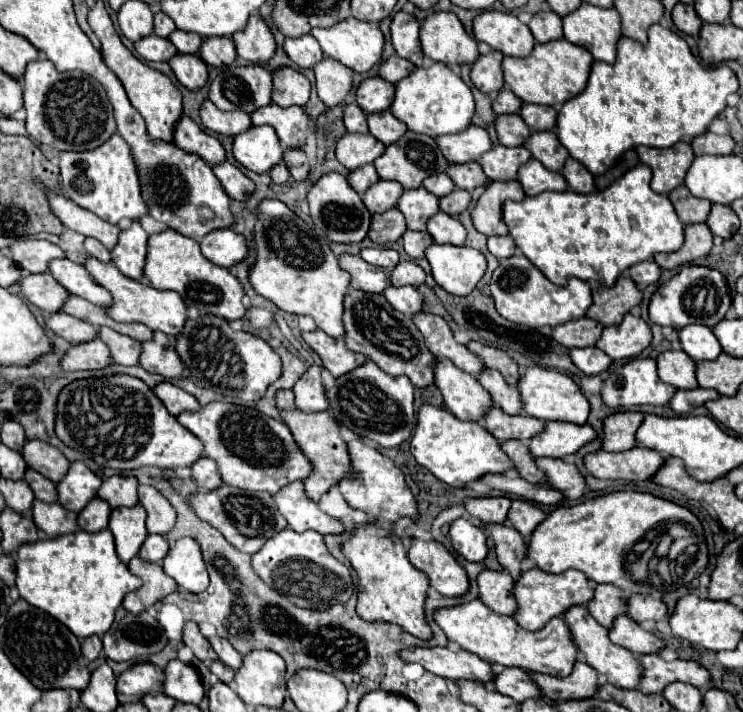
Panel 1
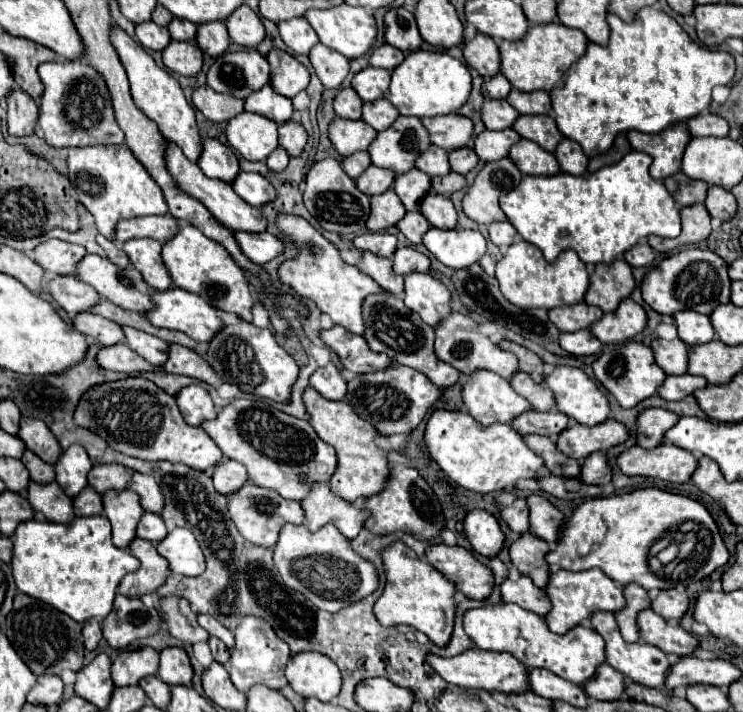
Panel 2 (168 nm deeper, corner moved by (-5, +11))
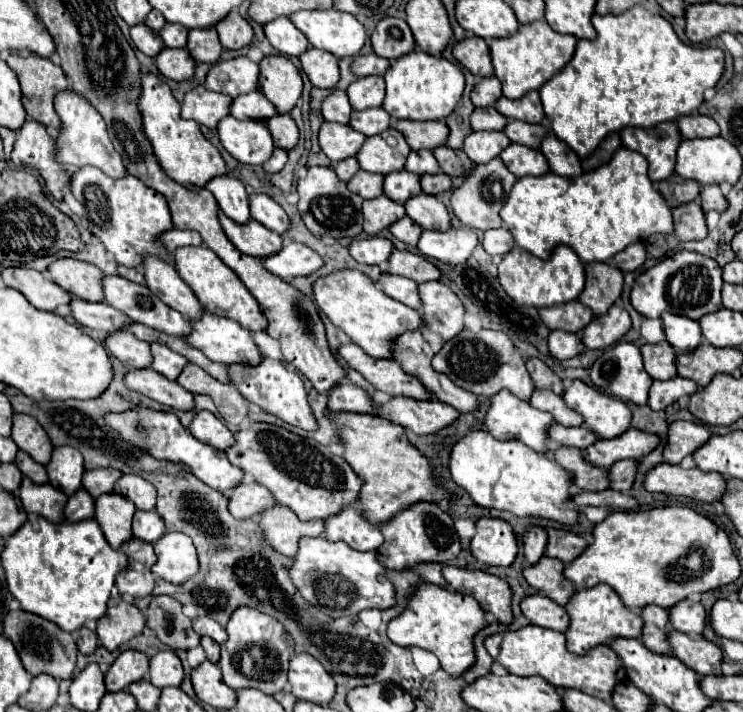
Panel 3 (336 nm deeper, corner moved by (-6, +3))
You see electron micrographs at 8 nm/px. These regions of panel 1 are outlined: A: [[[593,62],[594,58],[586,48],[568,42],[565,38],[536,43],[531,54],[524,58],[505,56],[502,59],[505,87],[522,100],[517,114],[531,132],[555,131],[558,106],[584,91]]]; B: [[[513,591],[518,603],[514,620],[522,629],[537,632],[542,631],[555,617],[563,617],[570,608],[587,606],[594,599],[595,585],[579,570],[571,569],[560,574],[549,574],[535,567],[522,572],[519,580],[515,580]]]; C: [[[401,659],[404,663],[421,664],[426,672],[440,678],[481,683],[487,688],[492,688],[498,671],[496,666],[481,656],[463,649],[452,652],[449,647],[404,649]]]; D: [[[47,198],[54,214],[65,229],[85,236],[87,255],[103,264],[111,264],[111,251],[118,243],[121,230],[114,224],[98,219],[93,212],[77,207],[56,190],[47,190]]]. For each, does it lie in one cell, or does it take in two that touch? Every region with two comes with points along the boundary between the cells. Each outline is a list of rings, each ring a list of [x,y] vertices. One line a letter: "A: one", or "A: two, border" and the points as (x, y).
A: two, border (523, 103), (540, 104), (557, 106)
B: one
C: one
D: two, border (85, 237), (91, 236), (111, 250)

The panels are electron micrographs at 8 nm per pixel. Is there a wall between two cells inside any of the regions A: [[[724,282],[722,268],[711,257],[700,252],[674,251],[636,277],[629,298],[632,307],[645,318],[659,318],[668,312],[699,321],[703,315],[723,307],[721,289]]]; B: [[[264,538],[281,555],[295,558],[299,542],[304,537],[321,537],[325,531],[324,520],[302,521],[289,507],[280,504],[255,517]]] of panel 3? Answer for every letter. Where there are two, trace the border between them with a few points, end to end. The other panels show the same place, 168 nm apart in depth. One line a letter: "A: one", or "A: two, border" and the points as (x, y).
A: one
B: one

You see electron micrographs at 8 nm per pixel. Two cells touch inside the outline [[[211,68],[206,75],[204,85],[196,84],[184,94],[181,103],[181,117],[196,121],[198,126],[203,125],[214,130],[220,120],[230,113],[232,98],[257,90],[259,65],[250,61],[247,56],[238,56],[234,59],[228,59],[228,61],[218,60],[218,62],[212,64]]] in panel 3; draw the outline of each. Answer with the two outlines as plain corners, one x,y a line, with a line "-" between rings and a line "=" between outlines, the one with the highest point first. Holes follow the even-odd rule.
247,56
218,60
211,68
205,80
205,87
210,91
236,98
258,88
259,65
=
205,84
194,85
184,94
181,103
181,117
196,121
198,126
216,129
223,117
230,113
232,97
216,93
205,87

